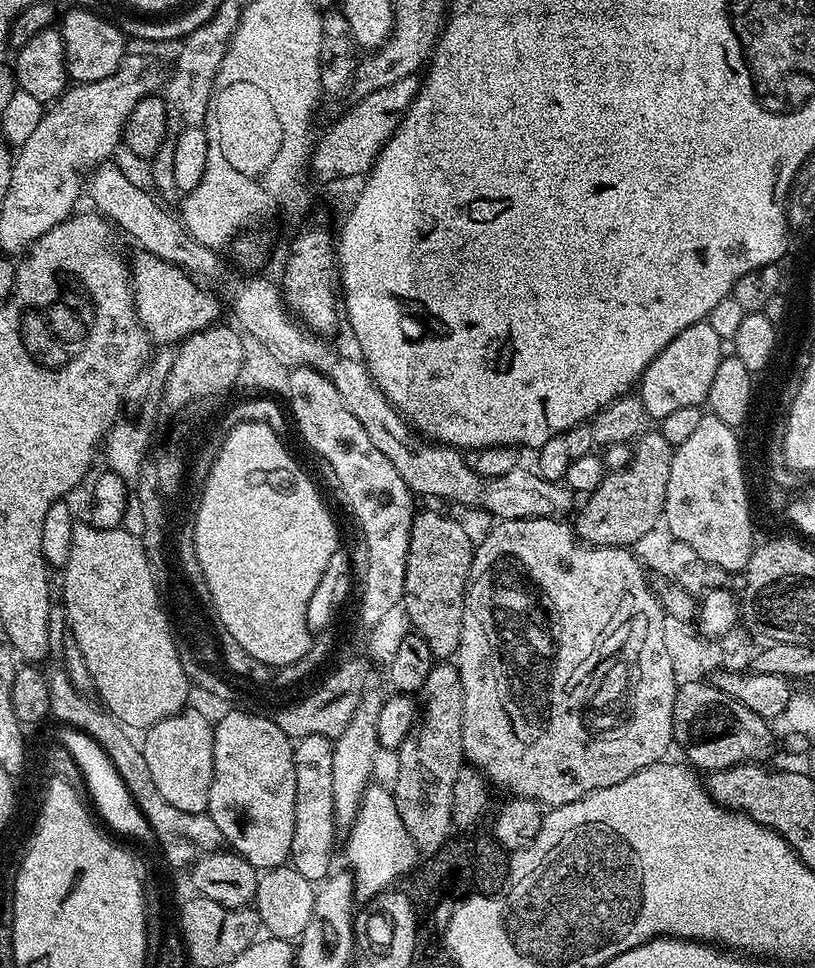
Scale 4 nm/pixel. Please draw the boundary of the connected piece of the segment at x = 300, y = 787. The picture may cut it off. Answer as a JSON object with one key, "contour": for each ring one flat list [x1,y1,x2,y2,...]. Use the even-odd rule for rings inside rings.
{"contour":[[307,736,294,744,294,766,296,767,296,801,294,802,294,842,290,857,291,867,302,874,302,878,313,882,328,879,332,868,332,843,336,840,338,829,334,818,334,758,333,741,326,736]]}

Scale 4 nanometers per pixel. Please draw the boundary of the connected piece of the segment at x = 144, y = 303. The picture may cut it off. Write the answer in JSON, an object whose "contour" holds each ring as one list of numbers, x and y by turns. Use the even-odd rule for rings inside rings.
{"contour":[[137,251,137,256,130,260,130,283,132,286,132,305,136,308,136,317,140,325,148,333,149,340,160,344,179,345,181,340,194,334,198,330,206,330,221,319,220,308,222,300,207,288,201,288,183,268,174,266,157,256,151,256,146,251]]}

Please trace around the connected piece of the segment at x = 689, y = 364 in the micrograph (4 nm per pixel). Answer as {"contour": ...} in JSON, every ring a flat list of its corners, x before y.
{"contour":[[701,322,682,330,646,366,646,370,640,376,638,385,638,395,644,407,645,417,659,422,666,418,666,414,671,414,673,410,678,410,685,406,701,406,707,401,710,394,710,386,713,385,714,374,717,373,718,366,722,359,722,341,718,334,714,334,714,326,707,322]]}

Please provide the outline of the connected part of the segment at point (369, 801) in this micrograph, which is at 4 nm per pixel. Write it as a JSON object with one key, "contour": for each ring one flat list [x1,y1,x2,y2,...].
{"contour":[[379,782,369,784,364,791,360,809,351,828,347,829,346,836,348,845,344,848,344,856,348,859,347,867,350,869,355,895,359,899,361,896,367,902,371,901,400,876,411,873,411,868,417,863,416,844,406,834,402,818,398,818,391,791,385,785,383,788]]}

